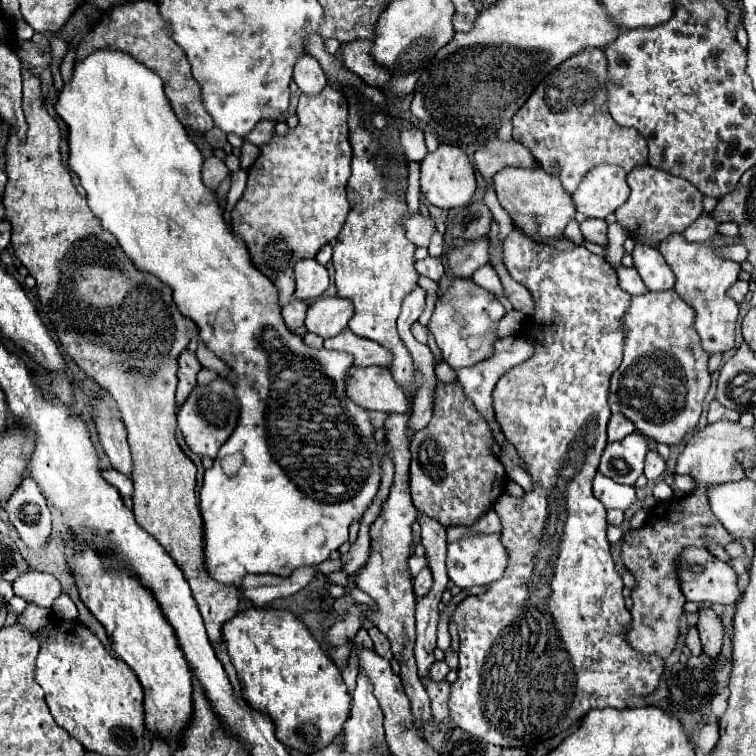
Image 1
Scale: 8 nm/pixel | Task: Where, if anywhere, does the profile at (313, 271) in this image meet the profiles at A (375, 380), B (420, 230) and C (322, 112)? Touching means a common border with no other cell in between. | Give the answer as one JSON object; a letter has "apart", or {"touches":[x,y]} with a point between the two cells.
{"A":"apart","B":"apart","C":{"touches":[293,270]}}

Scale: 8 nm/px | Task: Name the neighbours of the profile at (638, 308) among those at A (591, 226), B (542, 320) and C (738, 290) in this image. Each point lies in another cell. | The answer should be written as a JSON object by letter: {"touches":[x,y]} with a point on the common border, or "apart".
{"A":"apart","B":{"touches":[621,358]},"C":"apart"}

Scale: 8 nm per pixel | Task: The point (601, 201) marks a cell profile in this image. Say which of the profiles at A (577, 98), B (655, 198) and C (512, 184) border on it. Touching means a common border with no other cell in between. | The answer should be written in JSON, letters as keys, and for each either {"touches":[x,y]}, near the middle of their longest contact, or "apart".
{"A":{"touches":[597,166]},"B":{"touches":[629,191]},"C":{"touches":[574,202]}}

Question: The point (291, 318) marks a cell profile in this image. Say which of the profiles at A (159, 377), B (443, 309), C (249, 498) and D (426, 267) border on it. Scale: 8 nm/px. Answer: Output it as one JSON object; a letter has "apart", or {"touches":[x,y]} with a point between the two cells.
{"A":"apart","B":"apart","C":{"touches":[287,326]},"D":"apart"}

